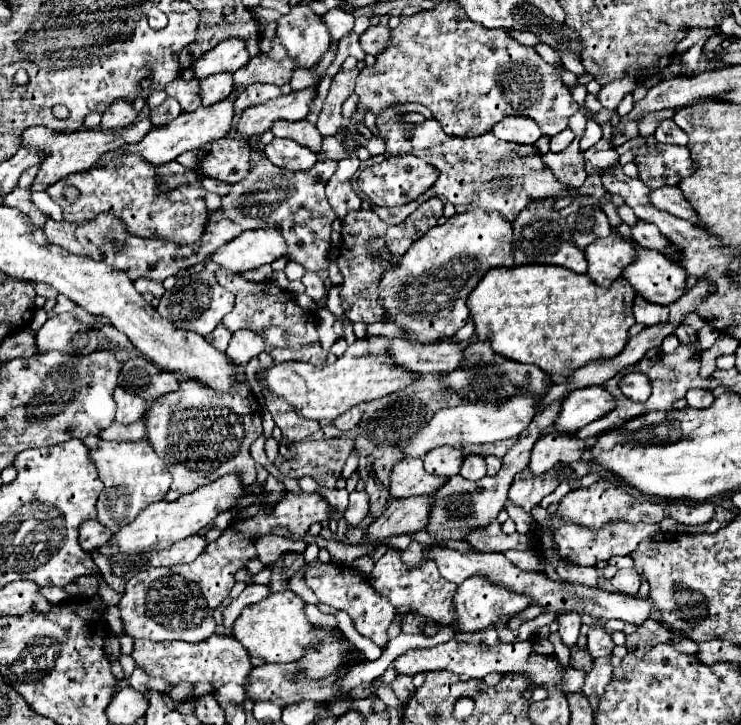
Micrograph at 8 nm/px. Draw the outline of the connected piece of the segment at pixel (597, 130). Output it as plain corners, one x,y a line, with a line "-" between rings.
589,119
589,121
587,121
587,129
585,129
585,133
583,133
581,141
579,141
579,149
581,149
581,151
587,151
587,149
593,147
599,139
601,139
601,127
599,127
593,119

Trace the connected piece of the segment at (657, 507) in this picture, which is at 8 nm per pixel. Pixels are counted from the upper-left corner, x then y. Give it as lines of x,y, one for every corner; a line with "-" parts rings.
601,479
589,487
577,489
567,493
561,501
559,501
559,509
557,515
561,521
575,521
581,523
589,529
599,529
603,523
607,523
607,519
611,517
619,517
627,523
661,523
663,519
671,517
677,523
685,523
685,525
703,525
709,523
711,517
715,513
715,505
713,503
685,503
685,501
665,501
665,499
655,499
655,497
645,497
643,493
635,493
631,495
629,491
625,491
625,485
621,485
621,481
615,479

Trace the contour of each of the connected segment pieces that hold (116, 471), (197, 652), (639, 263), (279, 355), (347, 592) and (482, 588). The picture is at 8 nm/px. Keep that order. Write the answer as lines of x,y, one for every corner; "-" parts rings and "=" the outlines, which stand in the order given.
147,439
141,441
103,441
91,451
91,459
97,465
99,477
105,485
105,489
99,495
97,501
97,513
99,513
99,523
109,527
109,529
121,529
121,525
129,525
145,509
145,505
151,505
155,501
163,501
165,493
169,491
171,485
171,473
157,457
153,445
149,445
=
211,635
209,641
187,643
187,641
145,641
137,639
131,657
139,667
147,671
151,677
163,677
171,681
175,687
171,689
171,697
175,699
199,699
207,693
217,691
225,683
237,683
245,687
245,677
249,677
253,665
245,647
229,635
=
637,247
637,257
625,267
623,277
643,299
657,305
671,305
685,293
687,285
683,267
671,263
665,255
643,247
=
219,269
215,275
217,275
217,281
221,285
225,285
225,289
229,289
237,297
235,309
227,317
223,317
223,325
229,331
251,329
251,331
259,333
263,337
263,341
267,345
267,353
271,353
275,365
281,361
307,361
307,363
315,363
315,365
325,365
327,351
319,345
315,317
313,317
313,313
303,311
295,303
293,295
285,293
271,281
253,283
235,273
229,273
227,269
=
319,559
311,565
305,565
303,577
305,577
307,587
317,595
317,599
325,605
331,605
339,611
345,611
351,617
356,630
363,637
371,639
379,647
383,647
387,643
387,627
395,619
395,609
393,609
393,605
389,605
389,601
385,601
385,597
381,597
373,589
369,579
365,579
363,575
355,573
349,567
339,567
333,563
321,563
=
474,575
466,579
453,597
453,609
457,613
457,631
459,633
473,633
479,629
489,627
497,617
511,615
527,609
530,600
526,596
513,593
513,589
505,589
501,583
495,583
483,575

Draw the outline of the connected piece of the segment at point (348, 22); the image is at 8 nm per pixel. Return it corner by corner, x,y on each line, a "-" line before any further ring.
331,9
329,13
323,15
323,21
329,27
331,39
335,43
339,43
343,37
353,33
353,15
351,13
345,13
341,9

